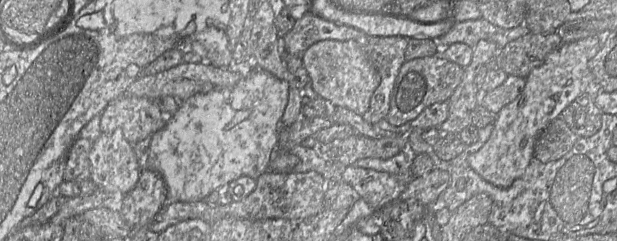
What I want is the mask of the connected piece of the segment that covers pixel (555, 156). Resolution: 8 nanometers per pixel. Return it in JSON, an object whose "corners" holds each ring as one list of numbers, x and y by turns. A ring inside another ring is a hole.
{"corners":[[561,117,551,121,538,135,534,157,543,163,556,161,567,154,579,138]]}

